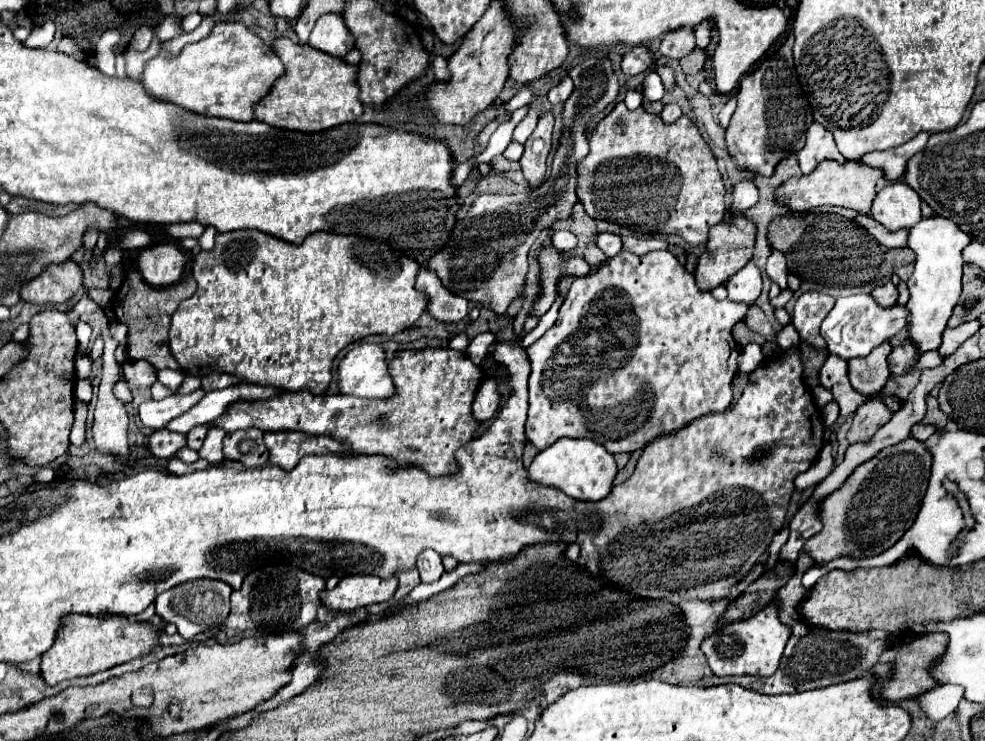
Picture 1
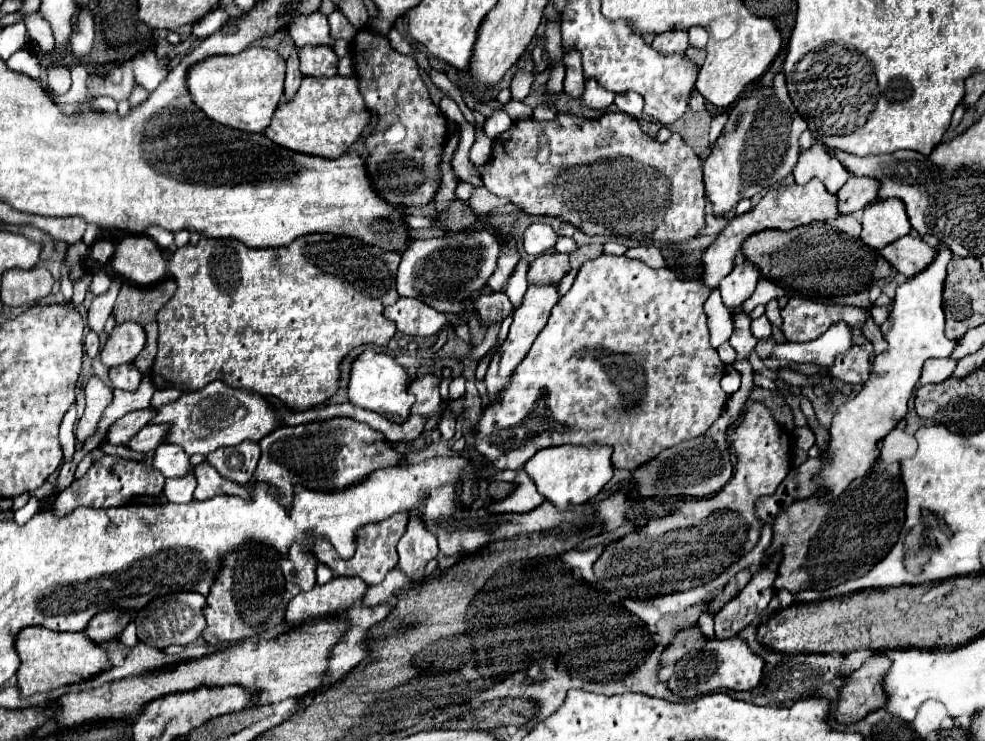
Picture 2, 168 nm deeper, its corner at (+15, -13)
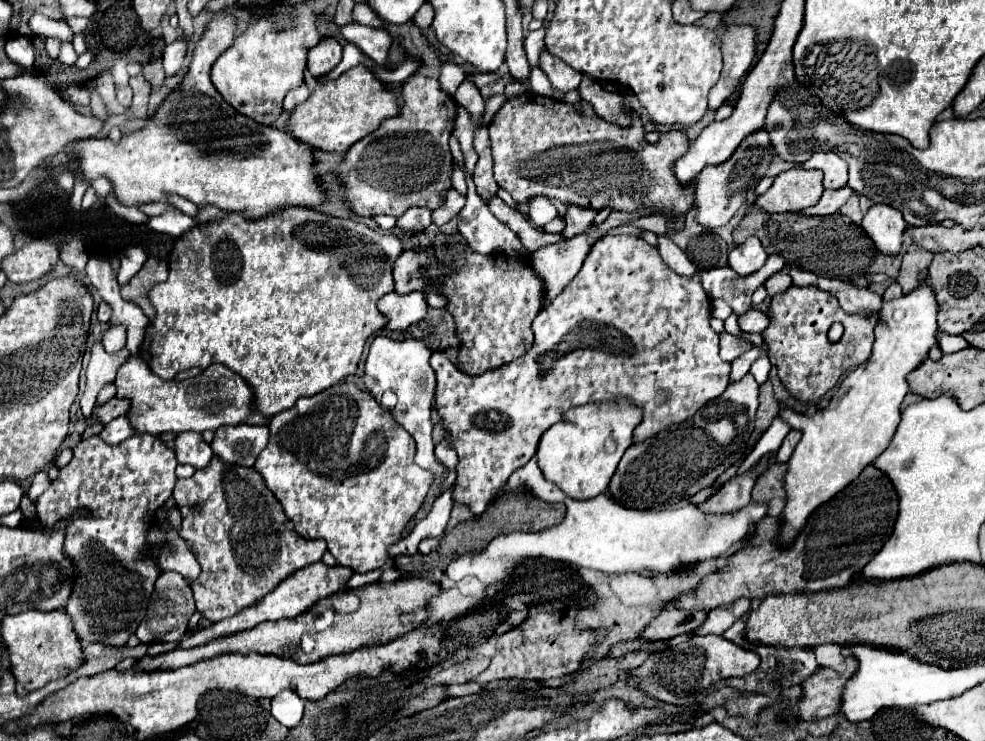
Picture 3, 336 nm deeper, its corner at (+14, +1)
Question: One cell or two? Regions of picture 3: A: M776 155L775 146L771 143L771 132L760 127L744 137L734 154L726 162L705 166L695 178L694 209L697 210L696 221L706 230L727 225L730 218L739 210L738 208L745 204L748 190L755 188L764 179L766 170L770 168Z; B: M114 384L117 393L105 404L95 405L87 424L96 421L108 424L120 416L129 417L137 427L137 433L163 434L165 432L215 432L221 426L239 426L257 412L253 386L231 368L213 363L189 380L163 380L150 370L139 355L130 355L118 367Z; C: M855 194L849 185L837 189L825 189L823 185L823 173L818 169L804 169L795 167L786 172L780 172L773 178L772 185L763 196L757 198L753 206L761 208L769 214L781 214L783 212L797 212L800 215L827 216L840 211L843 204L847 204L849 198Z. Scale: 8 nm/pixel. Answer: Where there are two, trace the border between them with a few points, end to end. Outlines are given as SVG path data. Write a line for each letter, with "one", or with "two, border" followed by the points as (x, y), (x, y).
A: one
B: two, border (115, 396), (126, 397), (130, 401), (129, 409), (124, 414)
C: two, border (825, 189), (816, 203), (805, 207), (799, 213)

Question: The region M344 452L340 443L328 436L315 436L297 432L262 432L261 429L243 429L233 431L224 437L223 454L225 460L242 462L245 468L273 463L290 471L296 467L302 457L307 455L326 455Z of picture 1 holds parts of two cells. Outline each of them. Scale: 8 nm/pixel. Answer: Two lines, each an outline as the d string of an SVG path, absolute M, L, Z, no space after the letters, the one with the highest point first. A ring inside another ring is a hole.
M261 429L233 431L224 437L223 454L225 460L242 462L245 468L262 466L269 463L267 445Z
M264 432L270 463L290 471L302 457L344 452L340 443L328 436L315 436L297 432Z

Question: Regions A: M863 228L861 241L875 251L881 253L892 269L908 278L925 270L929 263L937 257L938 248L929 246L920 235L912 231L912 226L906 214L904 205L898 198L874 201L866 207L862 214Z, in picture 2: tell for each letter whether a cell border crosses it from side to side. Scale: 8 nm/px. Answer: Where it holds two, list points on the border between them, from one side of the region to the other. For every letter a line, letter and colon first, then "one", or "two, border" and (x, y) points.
A: two, border (912, 232), (884, 245), (878, 251)

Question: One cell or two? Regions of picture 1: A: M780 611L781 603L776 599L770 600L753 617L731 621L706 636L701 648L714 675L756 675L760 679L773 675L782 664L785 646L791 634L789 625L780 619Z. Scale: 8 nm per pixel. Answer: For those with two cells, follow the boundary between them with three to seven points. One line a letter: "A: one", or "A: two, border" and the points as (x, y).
A: one

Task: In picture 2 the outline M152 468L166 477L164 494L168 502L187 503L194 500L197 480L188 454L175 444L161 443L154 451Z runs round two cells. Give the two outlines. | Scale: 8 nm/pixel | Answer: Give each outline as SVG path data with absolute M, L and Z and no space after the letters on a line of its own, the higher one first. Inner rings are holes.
M161 443L154 451L152 468L168 478L182 478L194 473L188 454L175 444Z
M194 473L182 478L168 478L165 481L164 494L168 502L187 503L194 500L195 487L197 487L197 480Z

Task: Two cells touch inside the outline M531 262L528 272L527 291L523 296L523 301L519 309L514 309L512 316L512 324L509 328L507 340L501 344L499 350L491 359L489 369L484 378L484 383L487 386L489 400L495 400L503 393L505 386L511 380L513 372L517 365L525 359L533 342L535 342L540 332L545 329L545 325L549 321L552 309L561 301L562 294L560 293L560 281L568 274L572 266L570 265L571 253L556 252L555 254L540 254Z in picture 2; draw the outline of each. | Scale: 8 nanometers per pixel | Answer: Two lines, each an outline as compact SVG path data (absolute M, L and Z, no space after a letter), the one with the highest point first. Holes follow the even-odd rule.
M556 252L555 254L540 254L531 262L528 272L528 284L560 282L568 274L572 266L570 265L571 253Z
M559 282L532 283L527 287L521 306L513 311L512 324L509 328L507 340L500 345L501 347L495 352L488 366L489 369L487 369L484 383L487 386L489 400L495 400L496 397L500 397L505 386L508 386L515 368L525 359L533 342L535 342L540 332L545 329L552 309L561 301L561 298Z

